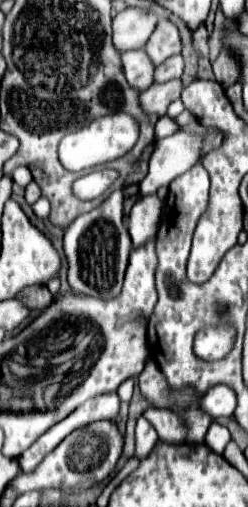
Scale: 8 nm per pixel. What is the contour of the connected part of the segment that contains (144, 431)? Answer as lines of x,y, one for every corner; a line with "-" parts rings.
139,417
137,419
137,449
135,449
135,455
145,457
145,453
149,453
155,447
157,441
159,441
159,435
157,435
155,427
145,417

